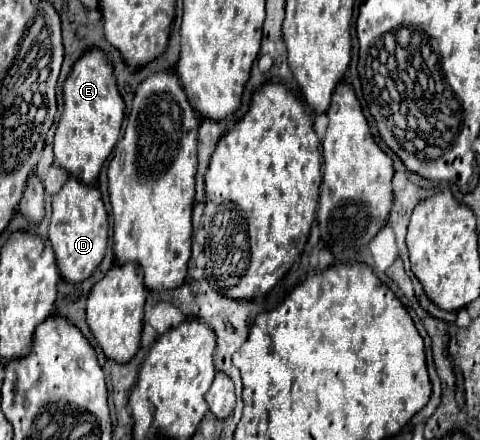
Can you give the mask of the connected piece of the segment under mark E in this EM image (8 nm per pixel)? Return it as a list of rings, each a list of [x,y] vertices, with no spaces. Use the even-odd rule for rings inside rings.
[[[91,50],[79,62],[75,62],[65,86],[63,86],[63,114],[57,124],[53,154],[55,164],[63,166],[75,180],[93,184],[99,176],[103,162],[109,158],[113,146],[119,140],[125,104],[113,78],[113,66],[107,62],[101,50]]]

